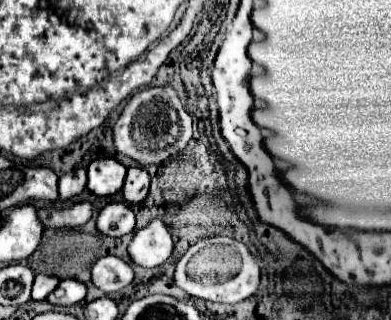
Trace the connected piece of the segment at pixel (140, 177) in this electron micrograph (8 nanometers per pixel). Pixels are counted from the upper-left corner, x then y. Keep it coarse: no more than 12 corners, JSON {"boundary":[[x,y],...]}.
{"boundary":[[129,167],[125,201],[141,203],[151,177],[145,167]]}

